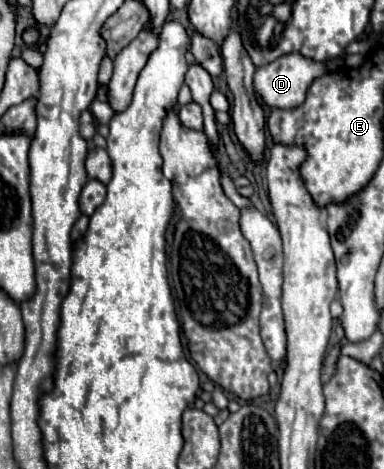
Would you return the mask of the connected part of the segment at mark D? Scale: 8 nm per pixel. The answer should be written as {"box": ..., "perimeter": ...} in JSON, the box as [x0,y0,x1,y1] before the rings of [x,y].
{"box":[254,53,326,109],"perimeter":[[[290,53],[290,55],[282,55],[282,59],[276,59],[264,67],[258,67],[254,75],[254,89],[264,99],[266,105],[274,109],[292,109],[304,103],[310,83],[314,83],[314,79],[322,77],[324,73],[326,73],[324,63],[306,59],[304,55],[298,55],[298,53]]]}

